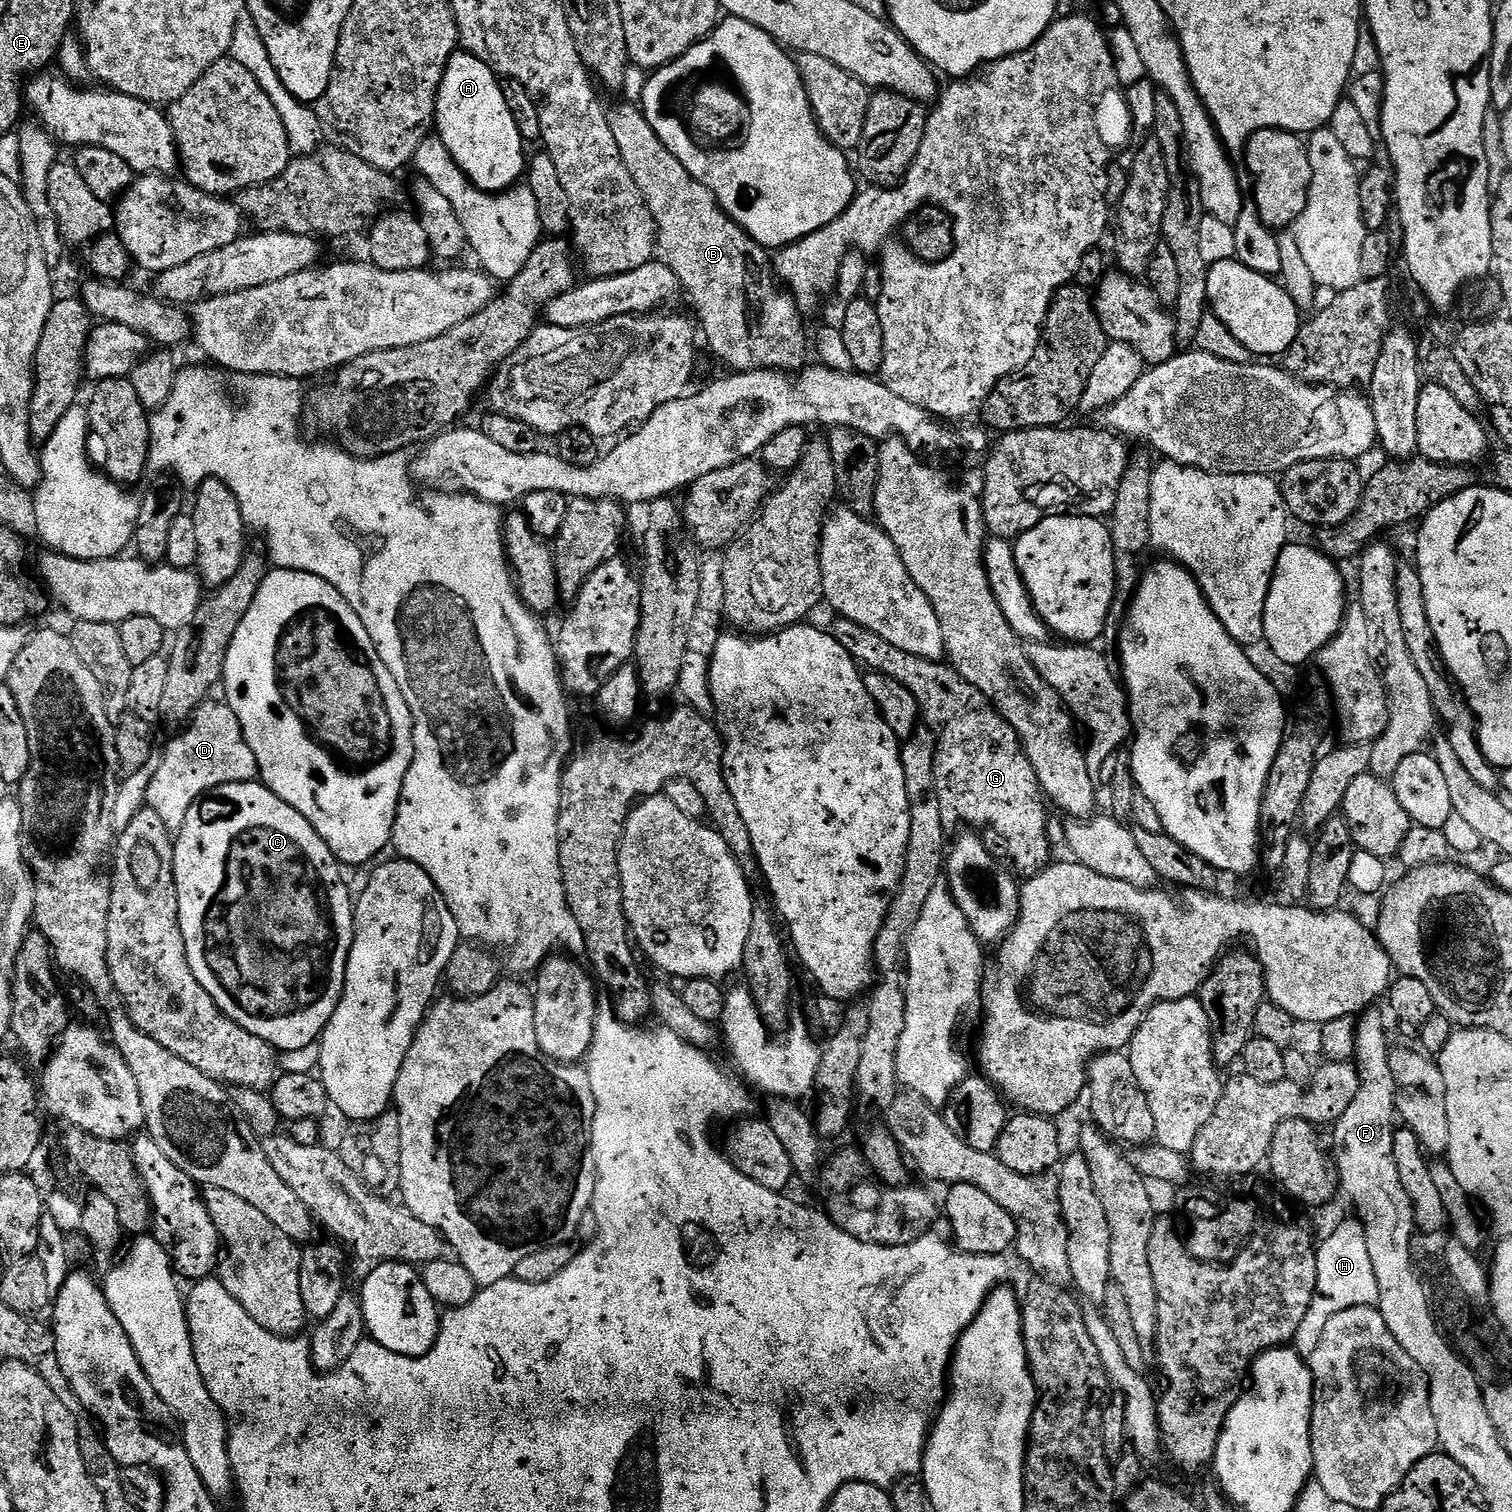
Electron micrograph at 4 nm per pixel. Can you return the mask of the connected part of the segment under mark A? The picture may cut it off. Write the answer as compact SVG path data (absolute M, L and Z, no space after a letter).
M463 50L452 53L436 99L434 124L448 138L449 145L457 144L465 148L470 155L477 156L482 163L492 168L512 172L520 163L525 163L526 141L508 104L509 93L504 92L495 70L487 64L489 61L483 55L480 56Z

